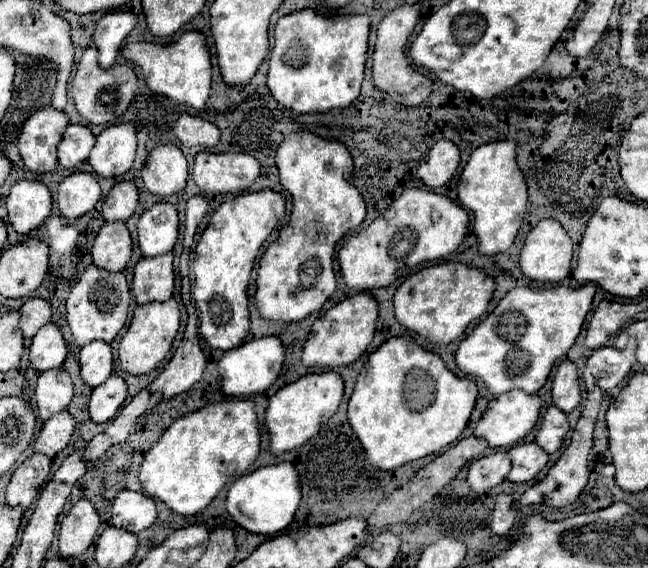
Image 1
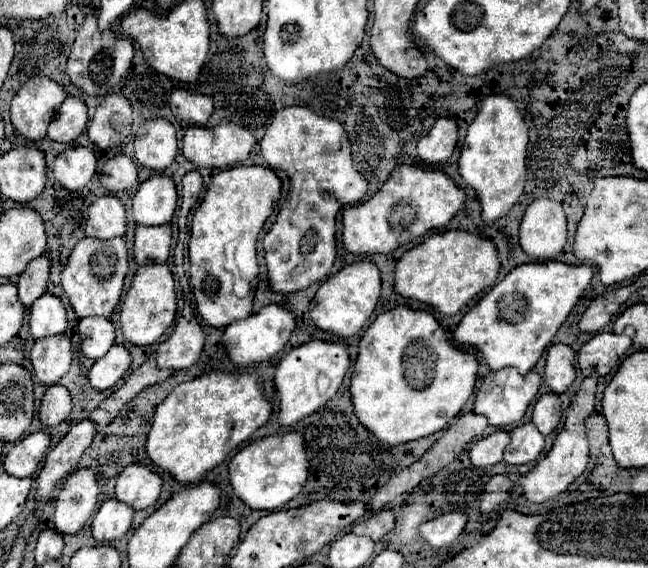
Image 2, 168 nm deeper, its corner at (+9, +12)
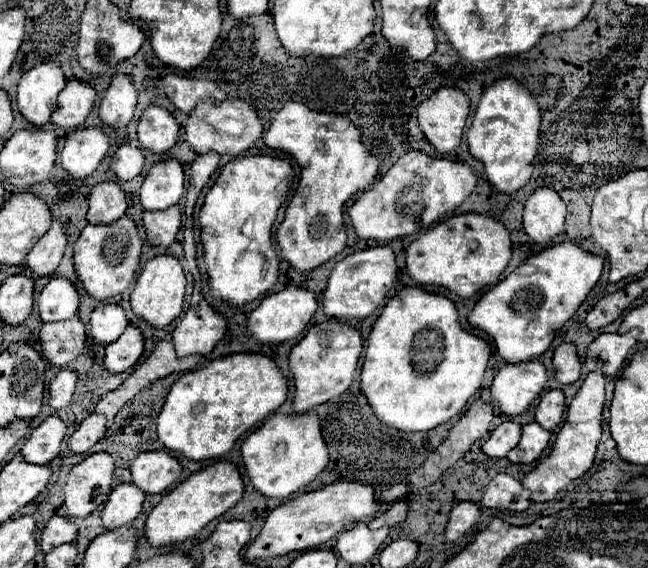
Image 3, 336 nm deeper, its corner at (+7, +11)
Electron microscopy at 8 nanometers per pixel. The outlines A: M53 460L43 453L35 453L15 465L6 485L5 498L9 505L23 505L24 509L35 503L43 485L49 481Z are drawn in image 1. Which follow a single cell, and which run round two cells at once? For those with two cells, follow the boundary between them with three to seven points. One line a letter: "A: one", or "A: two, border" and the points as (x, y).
A: one

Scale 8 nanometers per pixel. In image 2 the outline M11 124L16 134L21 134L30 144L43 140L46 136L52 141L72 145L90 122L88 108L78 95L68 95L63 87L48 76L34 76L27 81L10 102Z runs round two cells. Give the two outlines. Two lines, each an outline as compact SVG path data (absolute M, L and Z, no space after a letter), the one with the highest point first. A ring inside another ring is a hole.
M34 76L27 81L10 102L11 124L30 144L47 135L49 124L68 94L48 76Z
M68 95L49 124L46 136L52 141L71 146L86 131L91 119L87 110L81 97Z

